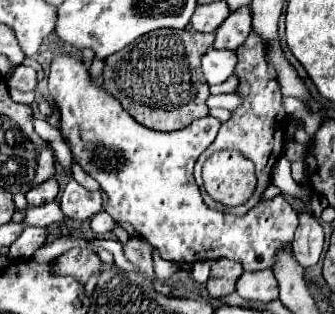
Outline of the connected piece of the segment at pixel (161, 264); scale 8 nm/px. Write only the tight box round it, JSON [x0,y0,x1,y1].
[153,248,181,282]

